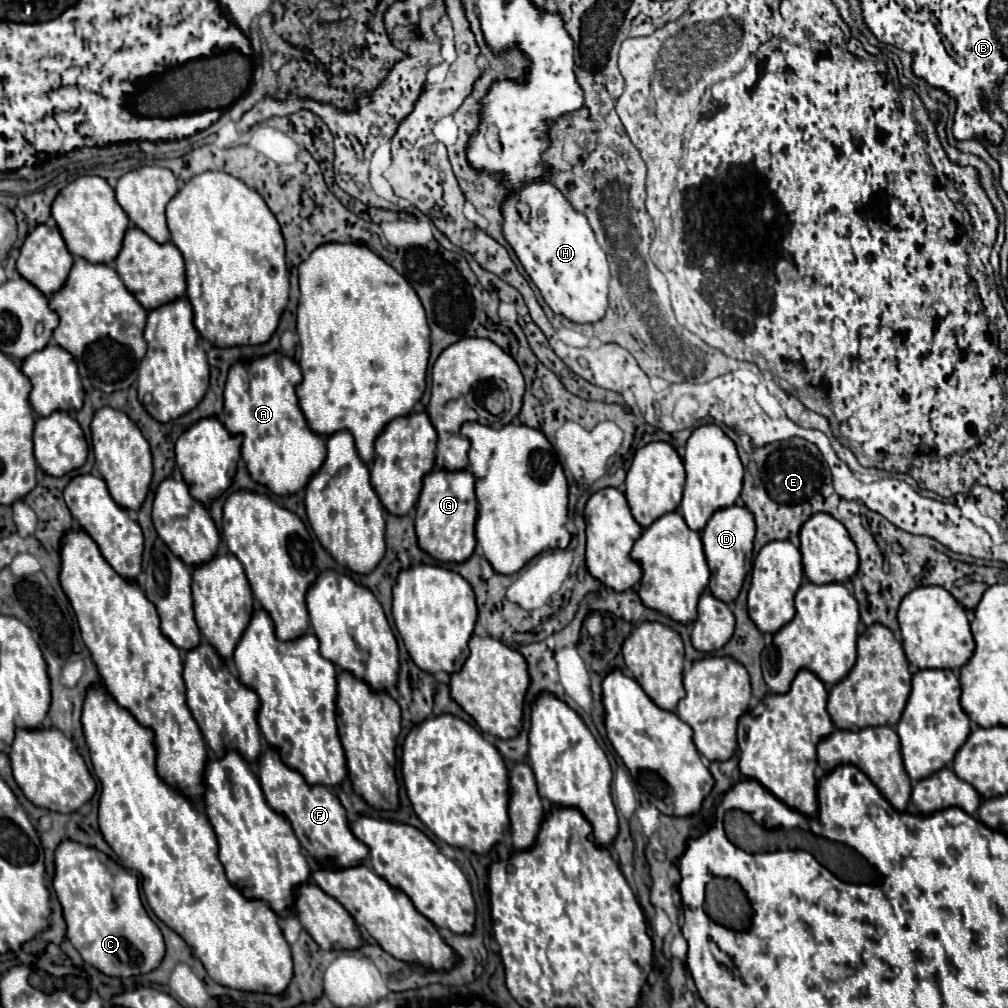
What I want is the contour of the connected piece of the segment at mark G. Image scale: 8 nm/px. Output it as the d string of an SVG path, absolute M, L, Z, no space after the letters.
M433 470L423 478L423 490L417 500L415 532L419 546L441 562L463 562L475 550L475 476L469 470Z

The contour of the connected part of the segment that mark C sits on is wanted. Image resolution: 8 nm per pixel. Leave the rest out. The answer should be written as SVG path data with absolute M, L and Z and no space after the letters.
M63 840L63 844L59 844L55 850L53 888L63 908L63 918L67 924L67 940L81 954L83 962L95 966L103 974L123 976L123 978L147 974L159 966L159 962L165 956L163 936L141 904L139 882L135 872L127 872L123 866L119 866L115 860L111 860L105 852L99 852L97 848L75 844L75 840Z

